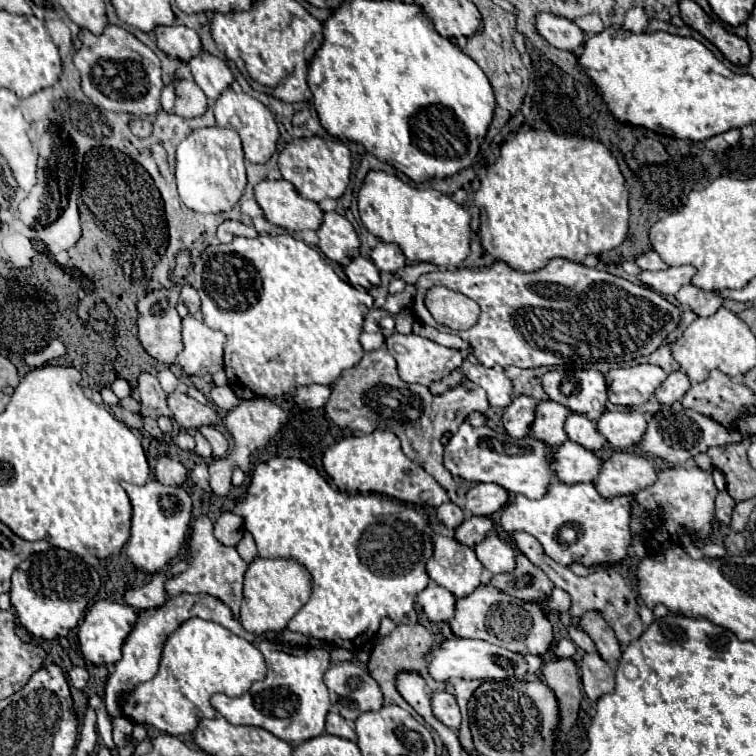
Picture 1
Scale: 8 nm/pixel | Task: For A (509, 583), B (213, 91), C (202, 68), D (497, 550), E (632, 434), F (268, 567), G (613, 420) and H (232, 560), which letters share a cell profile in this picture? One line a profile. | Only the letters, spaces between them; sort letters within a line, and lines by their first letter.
A
B C
D
E G
F
H

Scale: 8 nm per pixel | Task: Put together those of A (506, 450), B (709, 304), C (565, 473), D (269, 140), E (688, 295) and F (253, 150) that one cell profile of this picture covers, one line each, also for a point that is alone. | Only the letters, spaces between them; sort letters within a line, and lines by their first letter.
A
B E
C
D F

